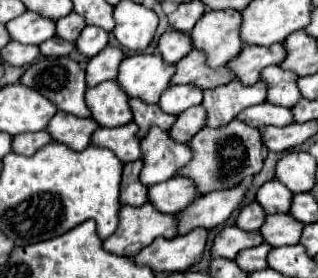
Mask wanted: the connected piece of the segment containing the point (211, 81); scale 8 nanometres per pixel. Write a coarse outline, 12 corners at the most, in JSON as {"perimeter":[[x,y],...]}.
{"perimeter":[[193,49],[177,63],[171,83],[213,89],[233,81],[231,69],[209,69]]}

